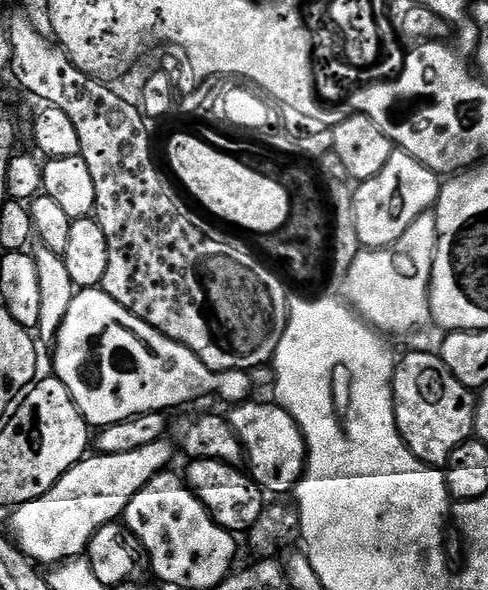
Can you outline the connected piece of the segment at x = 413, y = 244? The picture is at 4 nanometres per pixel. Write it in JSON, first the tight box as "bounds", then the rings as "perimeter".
{"bounds":[344,211,438,333],"perimeter":[[[433,211],[420,214],[396,242],[392,242],[383,248],[362,248],[356,254],[356,262],[348,266],[348,274],[344,277],[346,284],[346,296],[344,300],[353,308],[371,328],[379,333],[386,332],[414,332],[425,324],[431,323],[430,319],[430,279],[432,278],[432,266],[434,255],[438,245],[438,218]]]}

